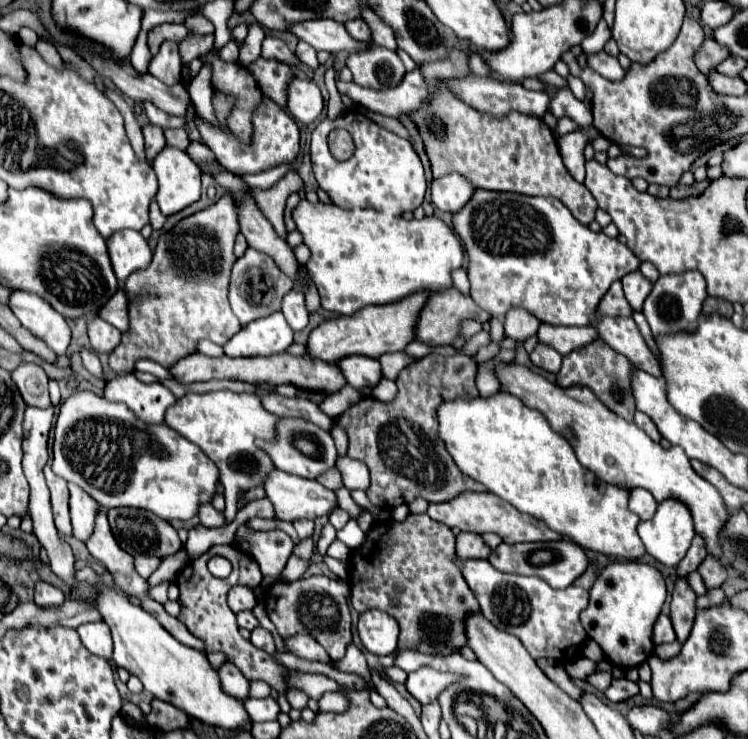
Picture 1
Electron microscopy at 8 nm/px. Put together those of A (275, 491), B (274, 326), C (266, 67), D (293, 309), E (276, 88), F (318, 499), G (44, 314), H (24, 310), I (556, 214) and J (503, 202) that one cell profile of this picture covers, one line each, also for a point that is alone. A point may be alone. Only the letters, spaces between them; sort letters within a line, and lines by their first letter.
A F
B
C E
D
G H
I J

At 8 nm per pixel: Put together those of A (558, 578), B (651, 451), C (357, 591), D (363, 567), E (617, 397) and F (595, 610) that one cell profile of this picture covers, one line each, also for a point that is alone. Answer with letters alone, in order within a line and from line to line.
A
B
C D
E
F

